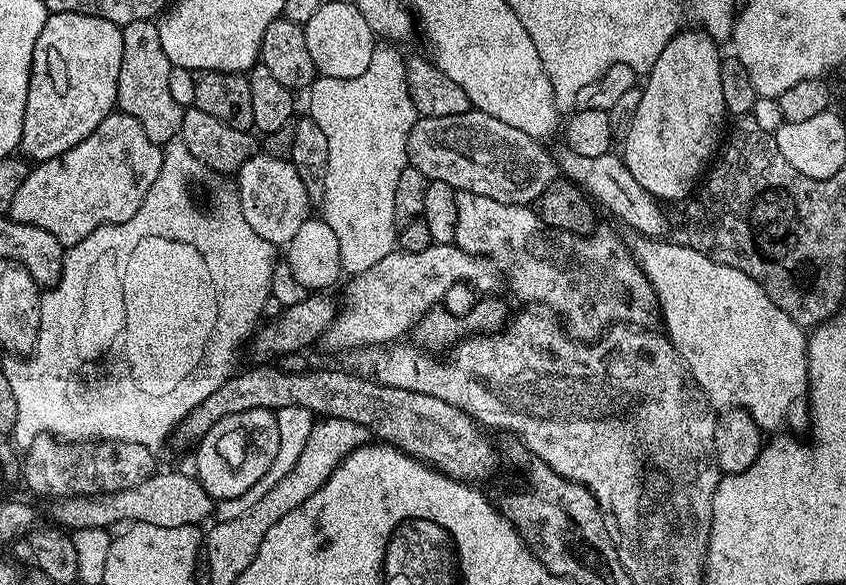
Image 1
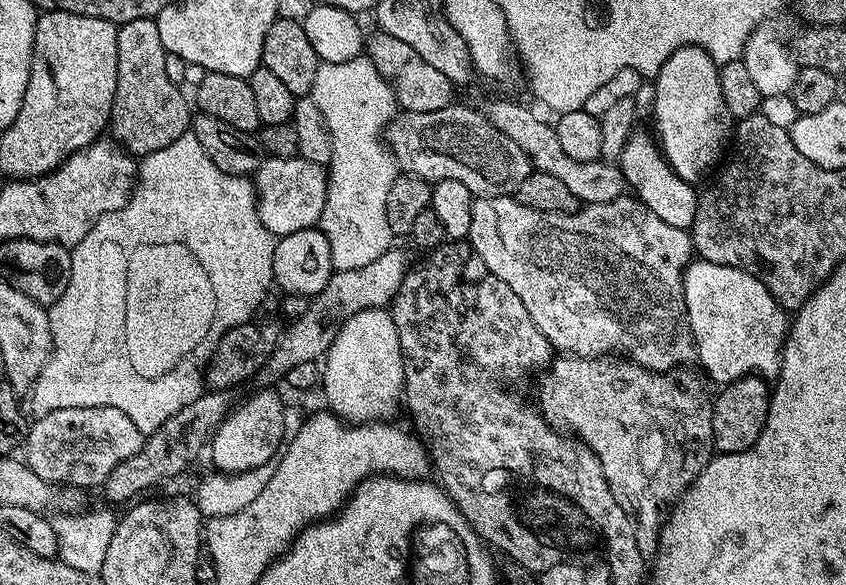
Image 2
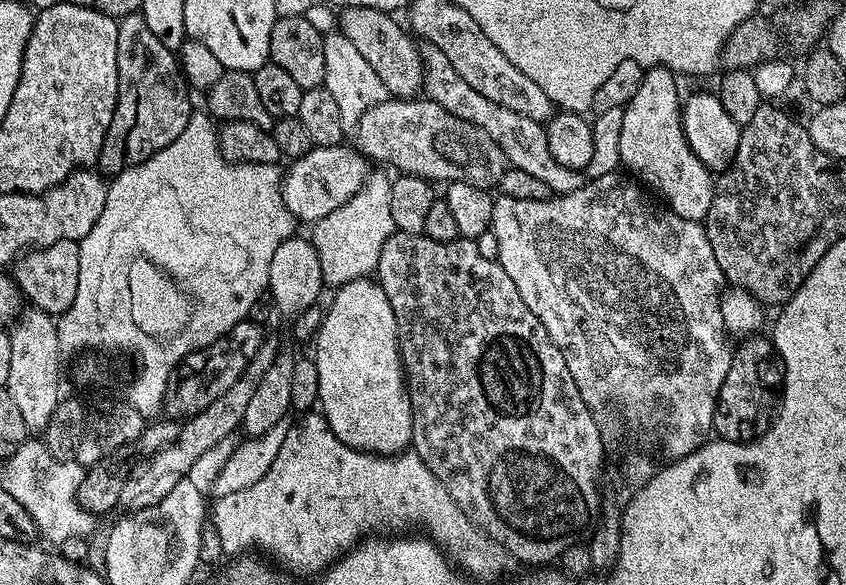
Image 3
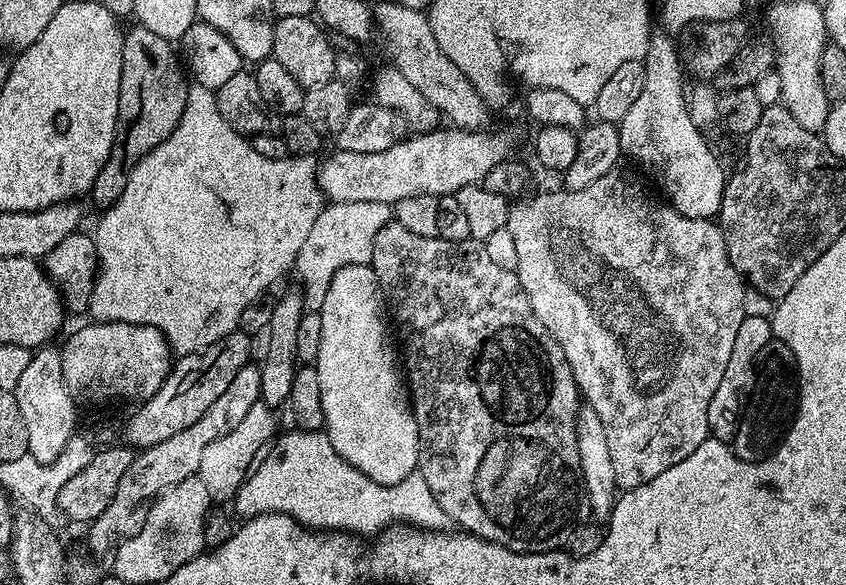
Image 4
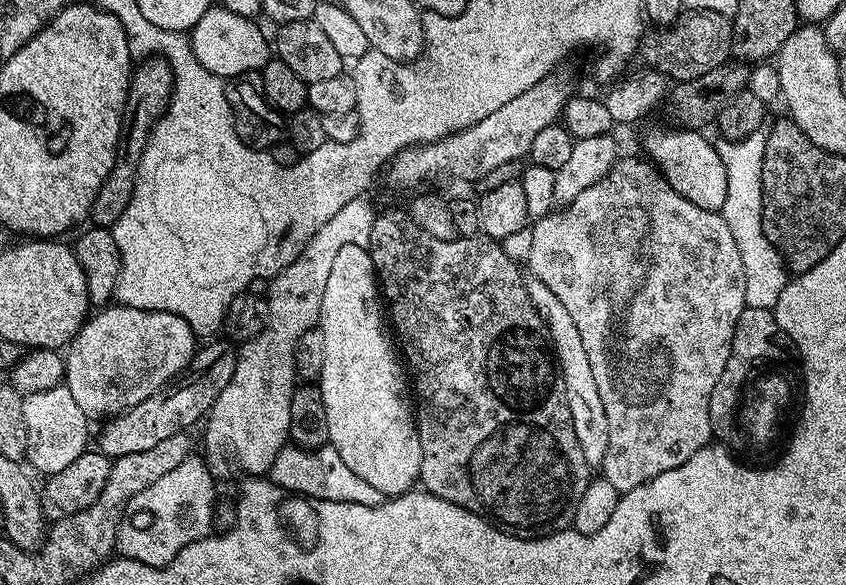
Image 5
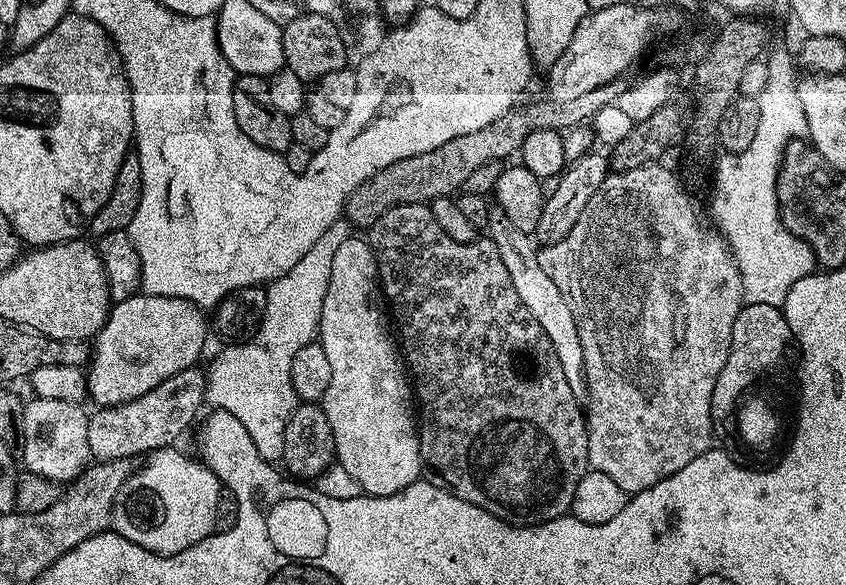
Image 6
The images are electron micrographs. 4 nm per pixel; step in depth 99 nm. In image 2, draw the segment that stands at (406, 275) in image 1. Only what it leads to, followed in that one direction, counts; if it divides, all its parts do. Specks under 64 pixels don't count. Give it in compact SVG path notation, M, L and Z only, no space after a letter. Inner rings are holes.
M390 250L386 254L382 254L382 258L378 258L378 262L370 262L370 266L361 266L358 270L333 271L330 282L326 282L326 286L317 296L309 299L306 314L302 314L302 318L291 321L287 325L289 328L285 327L281 331L280 341L274 354L270 354L270 358L266 358L266 362L260 367L258 373L258 380L261 380L260 384L264 386L275 385L275 380L283 381L287 372L292 370L294 366L299 366L304 362L317 363L321 358L327 356L328 348L334 342L340 327L354 314L358 314L358 310L366 310L367 308L387 309L395 298L396 291L402 286L404 273L410 267L410 259L408 260L407 254L396 251Z

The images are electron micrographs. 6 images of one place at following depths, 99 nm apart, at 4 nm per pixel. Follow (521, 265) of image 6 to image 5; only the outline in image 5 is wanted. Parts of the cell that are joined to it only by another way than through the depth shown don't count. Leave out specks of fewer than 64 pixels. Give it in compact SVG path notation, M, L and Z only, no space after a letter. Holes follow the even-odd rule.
M529 279L526 287L530 302L535 306L536 313L544 319L548 337L552 339L552 351L556 357L556 365L560 367L560 377L566 390L566 406L570 406L570 422L574 422L574 438L578 438L578 446L582 446L582 458L586 458L589 469L599 469L603 465L606 446L610 442L610 422L606 422L606 410L602 406L602 398L598 395L590 357L582 346L578 326L574 326L574 318L570 318L566 306L562 306L562 302L554 298L554 294L541 280Z

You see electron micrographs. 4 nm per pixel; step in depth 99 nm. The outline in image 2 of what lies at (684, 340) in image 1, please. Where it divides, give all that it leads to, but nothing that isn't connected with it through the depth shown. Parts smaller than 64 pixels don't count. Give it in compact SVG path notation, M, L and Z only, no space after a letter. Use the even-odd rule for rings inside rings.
M696 258L684 270L684 301L686 302L686 314L688 315L688 325L692 331L692 337L696 343L696 360L698 364L704 367L704 372L712 380L717 380L717 385L723 386L732 384L738 378L743 376L757 375L761 378L775 378L780 374L780 353L784 351L784 339L788 336L790 327L790 316L785 309L766 290L766 286L756 276L751 276L748 272L743 272L740 268L731 268L730 266L718 266L705 260Z

